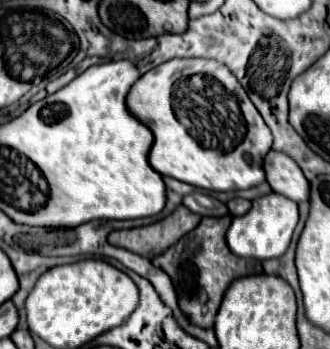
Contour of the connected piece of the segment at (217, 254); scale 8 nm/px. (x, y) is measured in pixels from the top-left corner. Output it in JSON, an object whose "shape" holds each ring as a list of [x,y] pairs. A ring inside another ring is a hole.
{"shape":[[[230,214],[222,218],[202,218],[200,224],[190,234],[180,238],[178,244],[170,246],[164,254],[152,260],[154,266],[166,270],[166,274],[170,274],[170,278],[174,280],[182,312],[202,328],[214,326],[220,300],[232,280],[242,278],[246,274],[262,272],[262,264],[258,260],[238,258],[236,254],[230,254],[230,248],[226,246],[226,230],[230,222],[232,222]]]}

